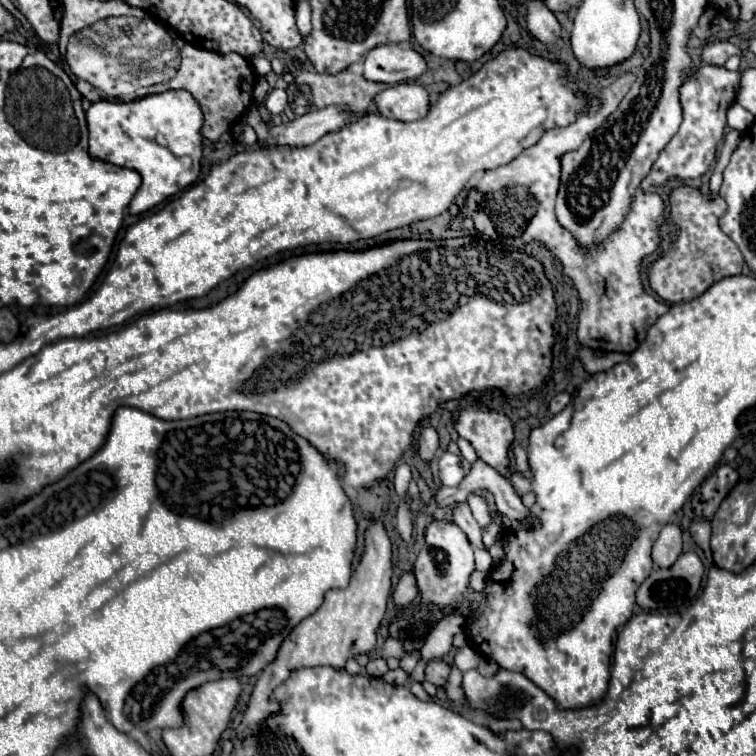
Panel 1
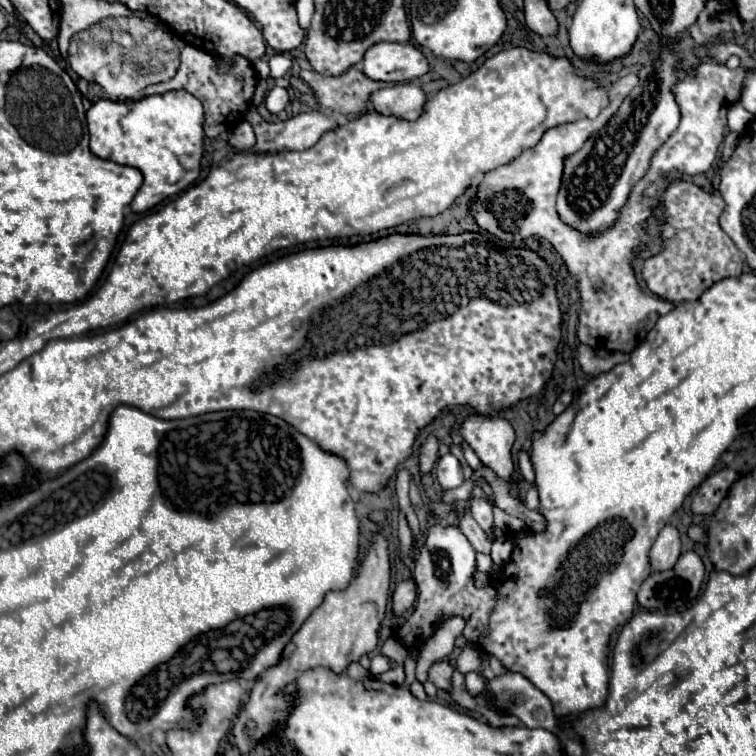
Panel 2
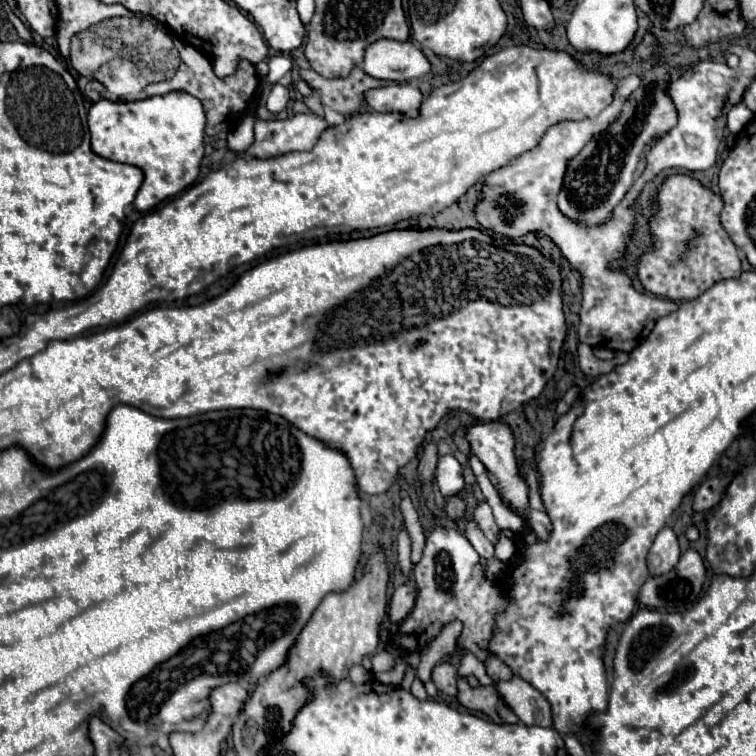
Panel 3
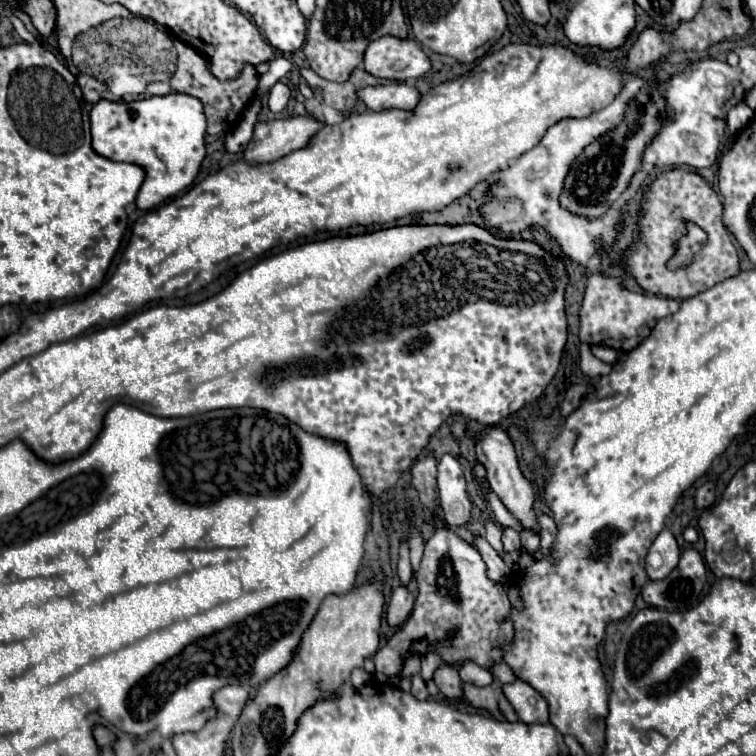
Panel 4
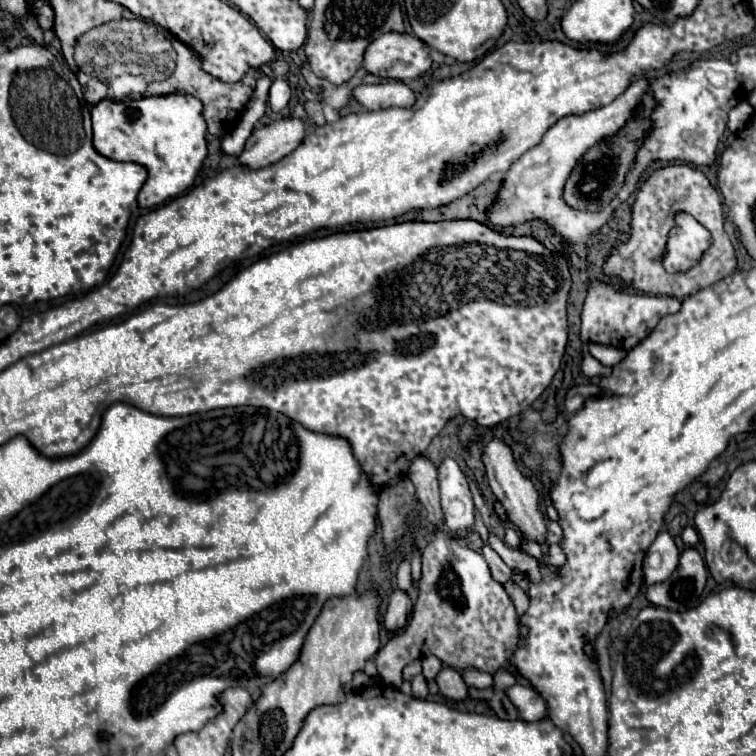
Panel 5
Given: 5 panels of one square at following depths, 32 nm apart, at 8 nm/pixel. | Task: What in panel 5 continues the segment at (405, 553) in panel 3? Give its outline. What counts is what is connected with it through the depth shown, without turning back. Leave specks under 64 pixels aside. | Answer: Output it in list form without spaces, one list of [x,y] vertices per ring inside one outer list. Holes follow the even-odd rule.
[[[404,554],[404,560],[398,566],[398,588],[402,592],[408,592],[410,586],[412,586],[412,580],[410,580],[410,560]]]

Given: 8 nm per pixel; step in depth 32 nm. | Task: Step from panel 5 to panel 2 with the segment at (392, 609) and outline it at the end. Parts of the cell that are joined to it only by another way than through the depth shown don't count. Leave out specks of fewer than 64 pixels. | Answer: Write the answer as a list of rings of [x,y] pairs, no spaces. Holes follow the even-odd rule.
[[[404,580],[396,586],[392,594],[392,612],[396,618],[402,618],[416,602],[416,584],[414,580]]]

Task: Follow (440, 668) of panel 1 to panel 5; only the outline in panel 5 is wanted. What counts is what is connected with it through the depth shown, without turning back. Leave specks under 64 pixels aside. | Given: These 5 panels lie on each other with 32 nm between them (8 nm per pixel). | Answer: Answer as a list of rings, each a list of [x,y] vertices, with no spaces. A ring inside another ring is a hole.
[[[442,668],[438,678],[436,678],[440,692],[448,698],[448,700],[468,700],[468,684],[464,682],[462,674],[454,668]]]

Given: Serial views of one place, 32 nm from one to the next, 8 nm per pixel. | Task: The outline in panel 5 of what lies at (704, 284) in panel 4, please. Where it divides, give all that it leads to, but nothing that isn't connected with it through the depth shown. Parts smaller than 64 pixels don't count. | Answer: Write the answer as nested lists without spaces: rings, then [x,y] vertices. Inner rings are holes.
[[[670,164],[654,174],[650,174],[642,186],[636,190],[636,200],[632,204],[632,218],[628,224],[626,240],[612,246],[604,264],[602,274],[606,278],[616,278],[630,286],[636,292],[644,294],[658,294],[658,296],[674,296],[684,298],[692,292],[698,292],[700,288],[712,286],[716,280],[722,280],[724,276],[732,274],[736,268],[736,252],[734,246],[724,232],[724,214],[722,214],[722,202],[710,180],[700,168],[694,168],[690,164]],[[684,210],[692,214],[696,220],[700,220],[714,238],[714,244],[704,252],[702,262],[688,272],[668,274],[662,264],[654,258],[658,258],[664,252],[666,234],[668,228],[674,224],[674,212]]]

